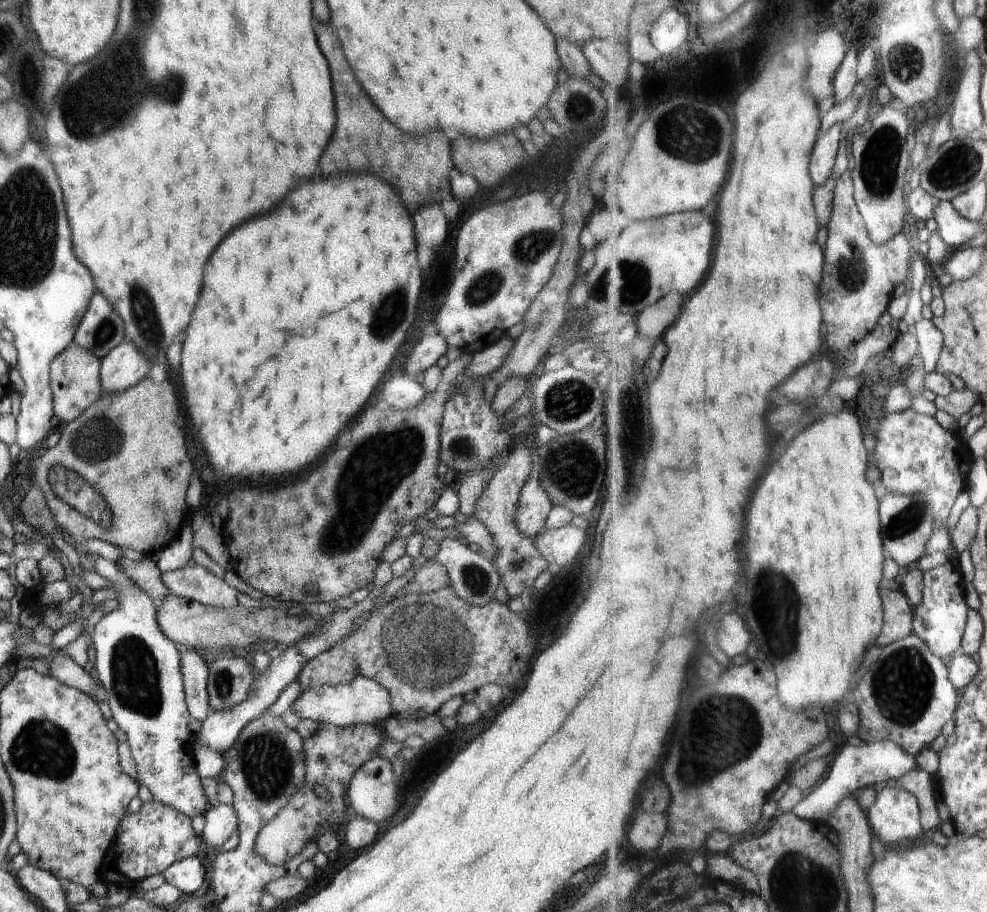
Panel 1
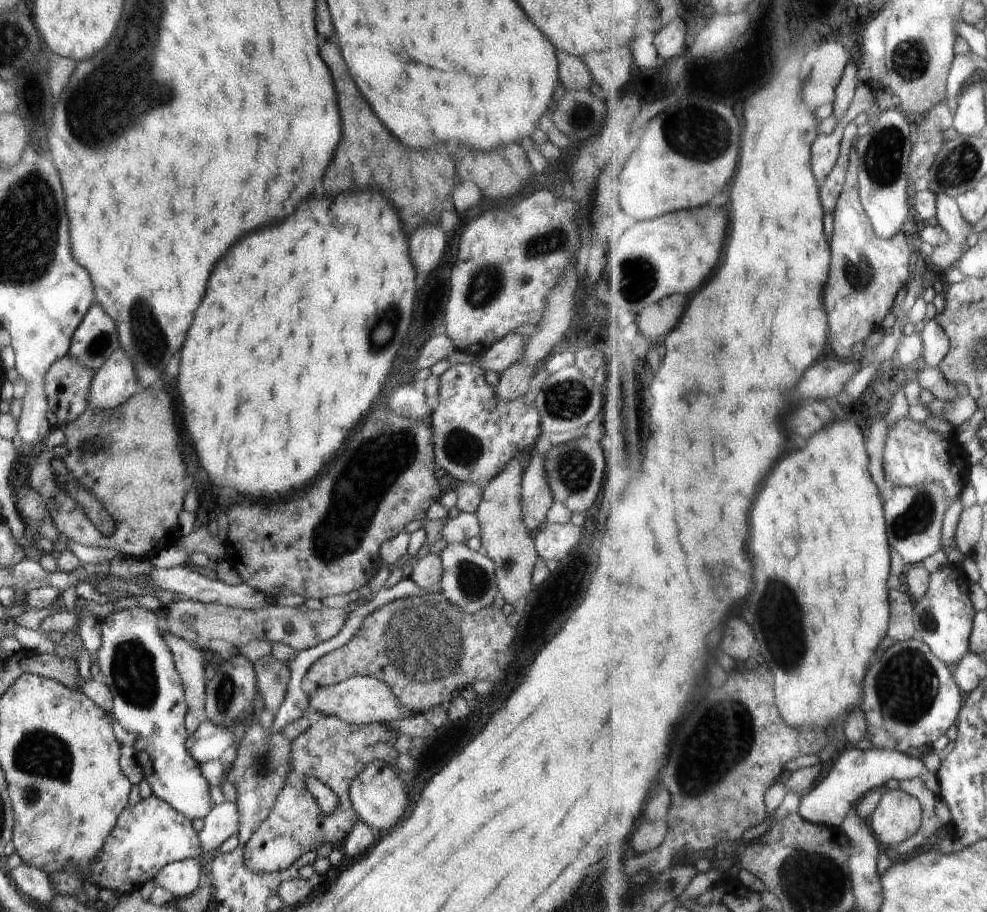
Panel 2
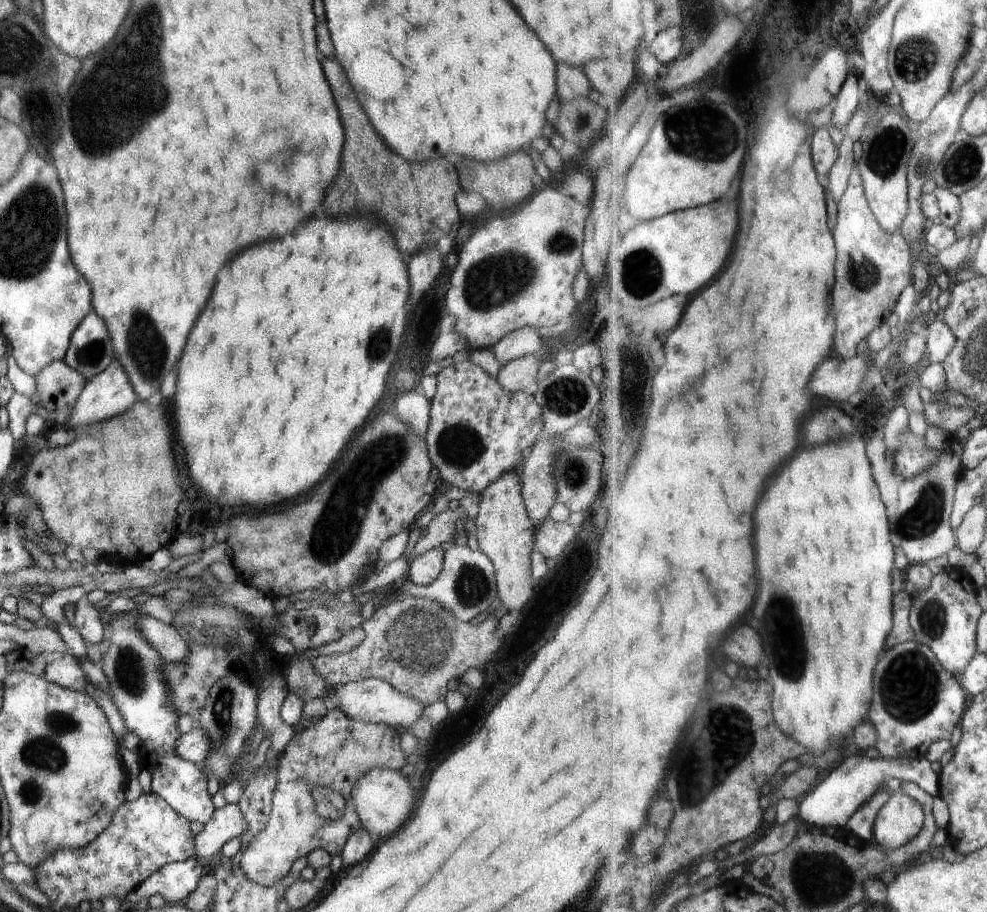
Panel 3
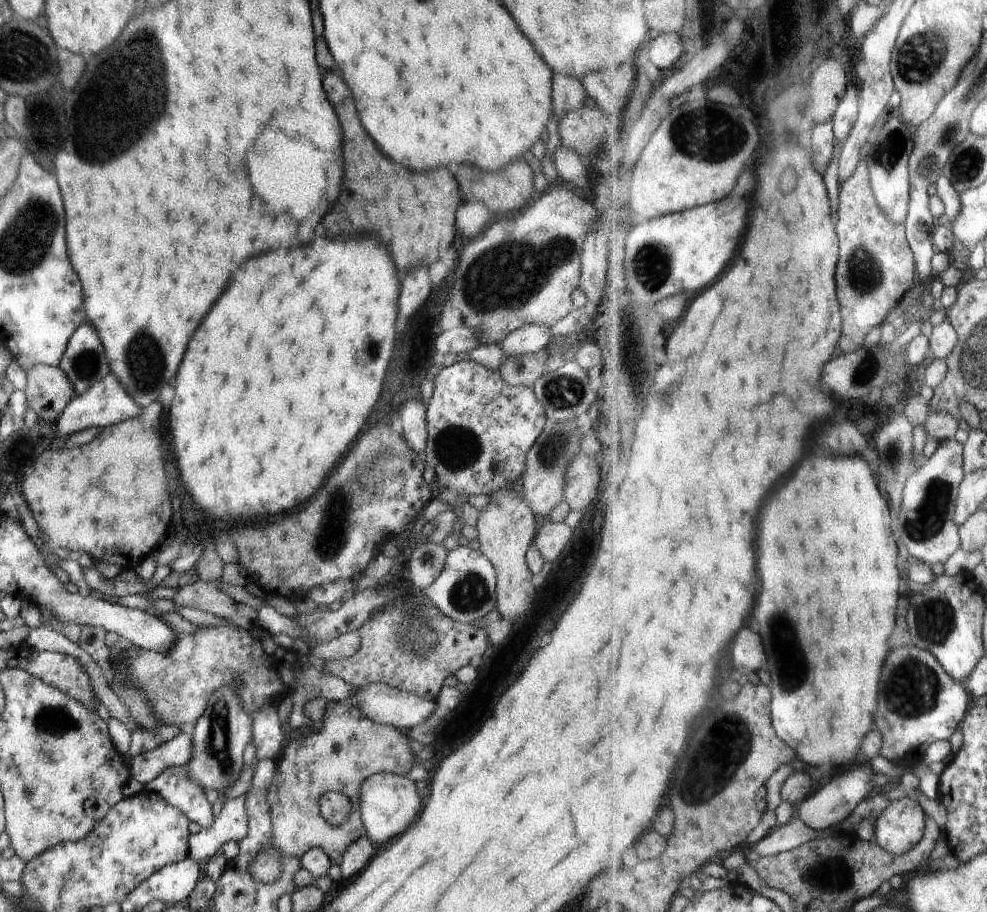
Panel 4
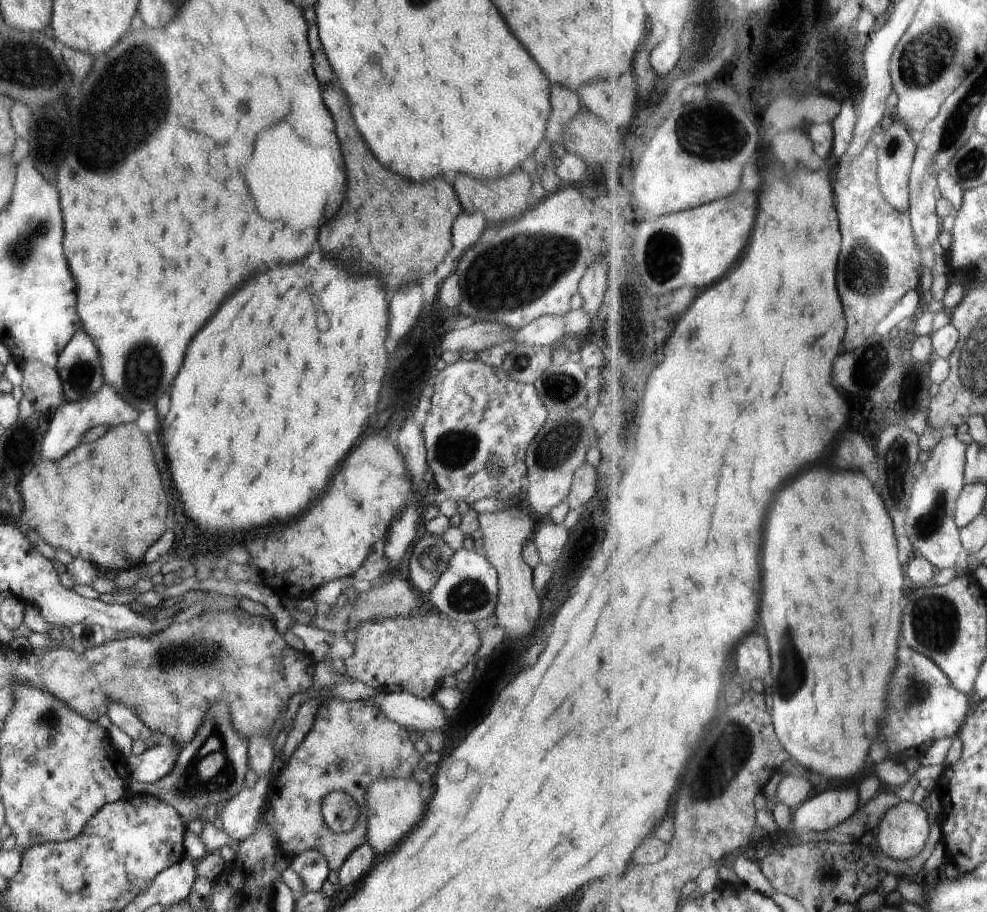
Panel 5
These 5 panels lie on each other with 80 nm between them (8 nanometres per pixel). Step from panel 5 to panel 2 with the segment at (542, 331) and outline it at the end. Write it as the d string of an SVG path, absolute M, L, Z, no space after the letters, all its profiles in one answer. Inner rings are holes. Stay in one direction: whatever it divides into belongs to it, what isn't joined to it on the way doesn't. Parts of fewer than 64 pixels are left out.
M518 331L507 334L478 358L473 358L473 361L478 362L484 372L492 370L502 373L511 364L524 359L526 338L528 337L522 336Z

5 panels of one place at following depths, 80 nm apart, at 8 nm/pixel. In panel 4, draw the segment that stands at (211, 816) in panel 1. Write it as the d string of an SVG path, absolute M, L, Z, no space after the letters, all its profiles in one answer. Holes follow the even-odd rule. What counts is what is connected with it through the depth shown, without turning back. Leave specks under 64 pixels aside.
M246 794L228 798L216 812L215 821L209 829L202 829L188 837L188 857L195 861L206 860L221 852L221 846L229 840L240 842L248 831Z

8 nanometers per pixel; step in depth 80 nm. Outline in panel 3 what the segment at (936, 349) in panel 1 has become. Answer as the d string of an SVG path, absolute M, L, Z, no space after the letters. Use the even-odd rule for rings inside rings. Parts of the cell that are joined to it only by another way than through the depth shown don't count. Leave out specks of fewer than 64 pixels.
M937 319L926 329L929 344L930 363L943 363L955 349L958 339L952 327L944 320Z

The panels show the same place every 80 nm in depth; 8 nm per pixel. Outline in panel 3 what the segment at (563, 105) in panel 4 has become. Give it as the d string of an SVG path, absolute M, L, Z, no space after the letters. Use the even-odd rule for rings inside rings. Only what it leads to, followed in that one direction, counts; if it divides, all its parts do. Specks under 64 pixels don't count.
M558 64L555 94L558 94L560 102L568 102L593 95L593 91L585 72L580 68L568 68L566 64Z

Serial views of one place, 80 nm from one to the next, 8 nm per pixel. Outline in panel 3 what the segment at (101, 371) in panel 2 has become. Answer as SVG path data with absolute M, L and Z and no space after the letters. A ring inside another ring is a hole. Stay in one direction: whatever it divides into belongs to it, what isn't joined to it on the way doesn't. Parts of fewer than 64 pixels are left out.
M113 358L105 370L102 370L98 376L90 378L85 384L82 394L78 396L78 400L74 404L74 410L72 410L72 414L70 414L70 418L68 418L68 422L66 422L63 428L71 430L76 428L76 426L86 426L86 424L102 422L106 418L113 418L129 410L130 406L137 402L138 399L132 384L130 384L130 378L128 378L128 374L124 370L126 368L122 368L122 364L116 358Z

